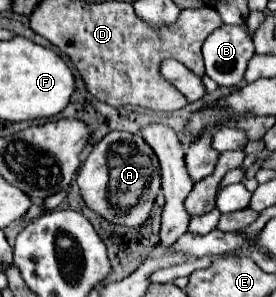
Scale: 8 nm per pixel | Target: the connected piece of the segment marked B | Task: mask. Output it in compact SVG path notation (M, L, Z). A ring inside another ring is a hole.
M224 24L206 38L202 46L202 56L206 64L206 74L218 86L236 88L244 80L248 60L254 56L252 34L246 30L246 24Z

